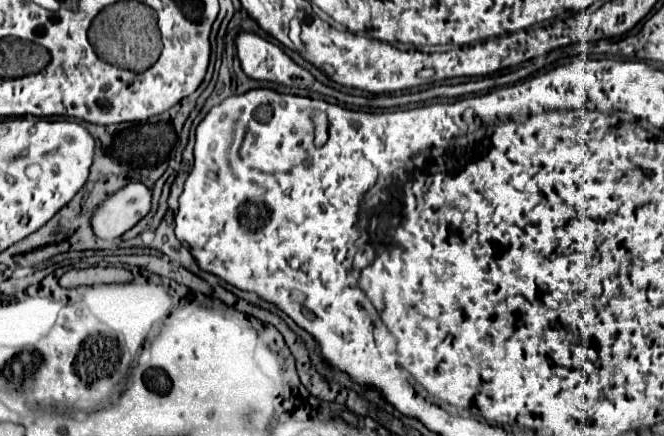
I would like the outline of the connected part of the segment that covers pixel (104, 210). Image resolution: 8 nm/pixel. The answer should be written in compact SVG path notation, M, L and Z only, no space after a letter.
M141 182L127 184L107 196L91 216L91 228L97 238L113 240L133 228L151 208L151 192Z

